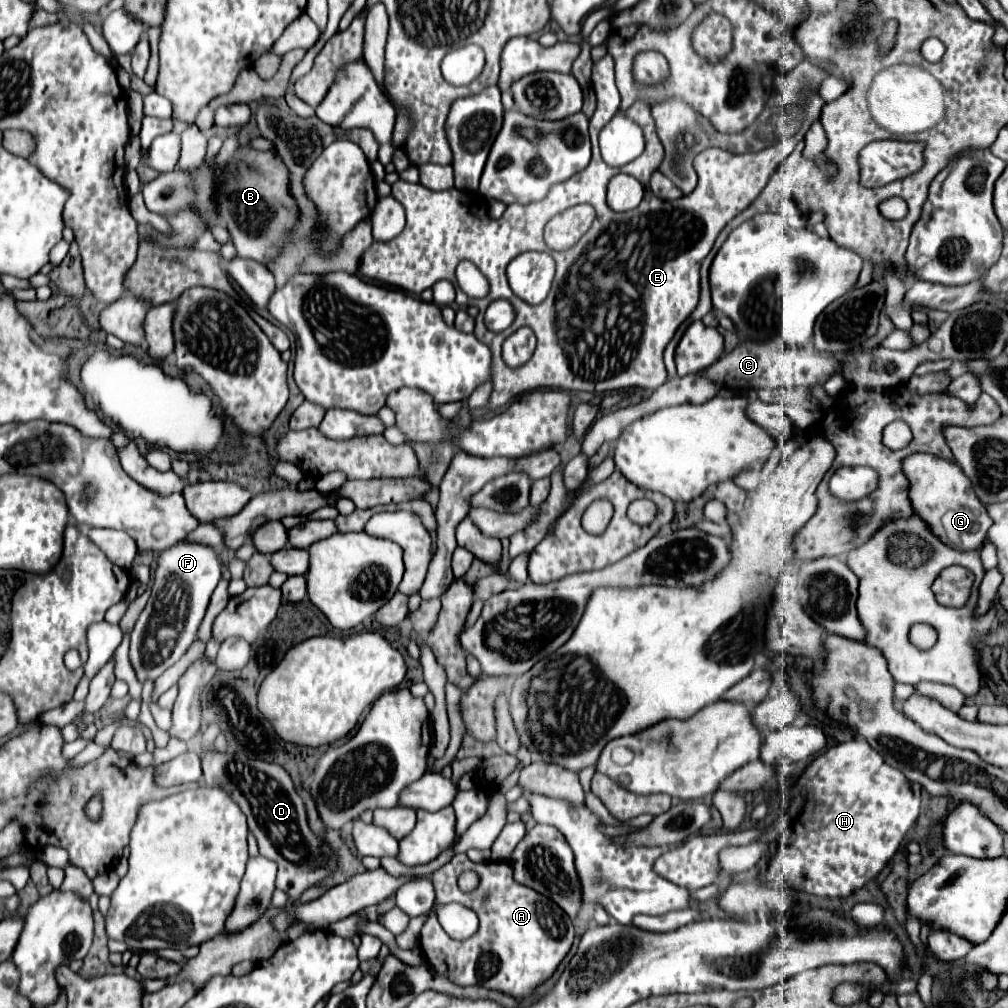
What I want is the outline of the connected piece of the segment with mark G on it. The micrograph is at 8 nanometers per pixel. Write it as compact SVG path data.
M913 453L901 461L903 473L909 479L909 499L917 515L929 523L935 535L943 543L955 549L979 549L991 527L991 517L985 505L973 493L971 481L963 475L961 467L953 459L943 459L931 453Z

